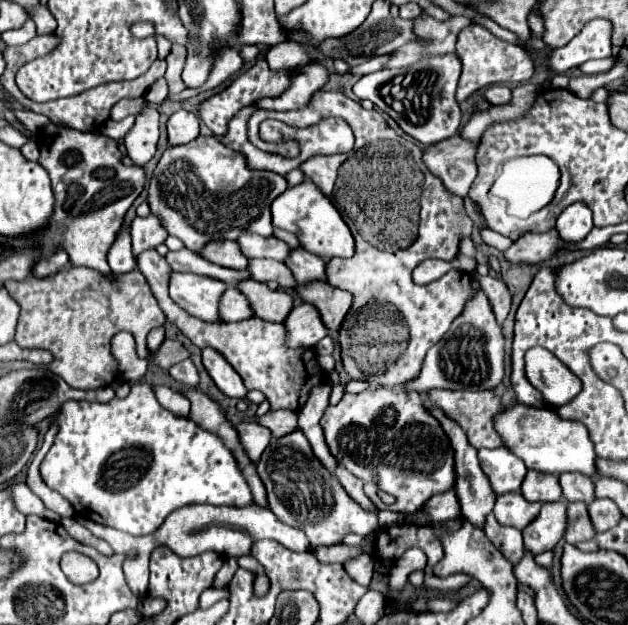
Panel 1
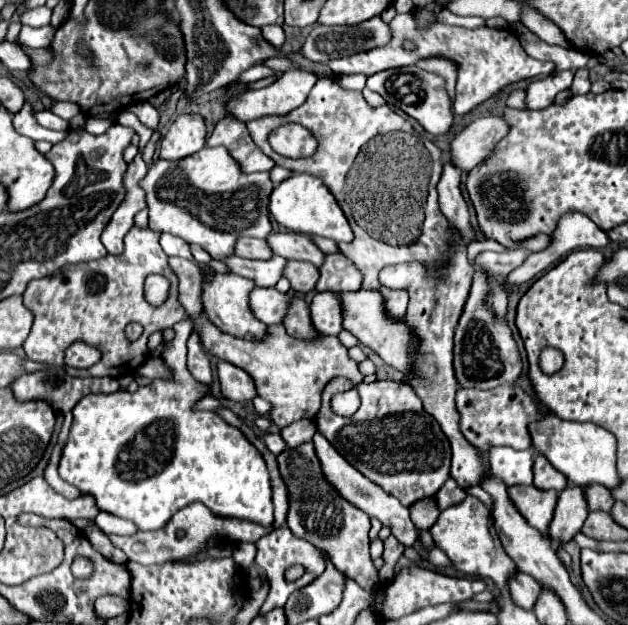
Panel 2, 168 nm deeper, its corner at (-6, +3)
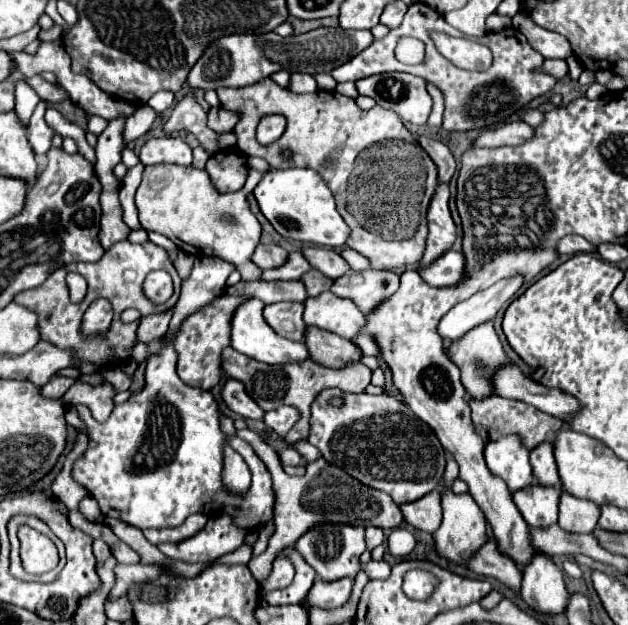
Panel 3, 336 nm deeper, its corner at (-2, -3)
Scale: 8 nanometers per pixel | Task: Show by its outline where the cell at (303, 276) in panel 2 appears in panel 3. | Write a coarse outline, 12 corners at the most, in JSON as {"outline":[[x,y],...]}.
{"outline":[[307,271],[301,281],[311,297],[331,289],[331,277]]}

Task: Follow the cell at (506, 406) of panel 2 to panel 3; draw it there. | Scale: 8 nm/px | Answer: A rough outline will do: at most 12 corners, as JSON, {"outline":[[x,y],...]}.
{"outline":[[499,395],[471,399],[485,441],[517,433],[527,449],[553,439],[563,421]]}

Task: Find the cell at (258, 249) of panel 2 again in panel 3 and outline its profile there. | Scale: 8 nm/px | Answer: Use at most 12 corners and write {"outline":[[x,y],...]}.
{"outline":[[259,245],[253,259],[261,269],[275,269],[287,261],[287,249]]}

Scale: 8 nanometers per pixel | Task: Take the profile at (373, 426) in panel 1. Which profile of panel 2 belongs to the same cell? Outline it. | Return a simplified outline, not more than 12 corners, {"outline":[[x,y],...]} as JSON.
{"outline":[[359,383],[315,417],[367,479],[411,507],[449,479],[451,445],[409,383]]}

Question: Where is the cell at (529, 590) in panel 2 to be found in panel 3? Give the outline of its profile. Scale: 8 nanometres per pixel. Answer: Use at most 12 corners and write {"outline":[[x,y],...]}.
{"outline":[[485,541],[467,561],[477,575],[489,575],[519,591],[521,571]]}

